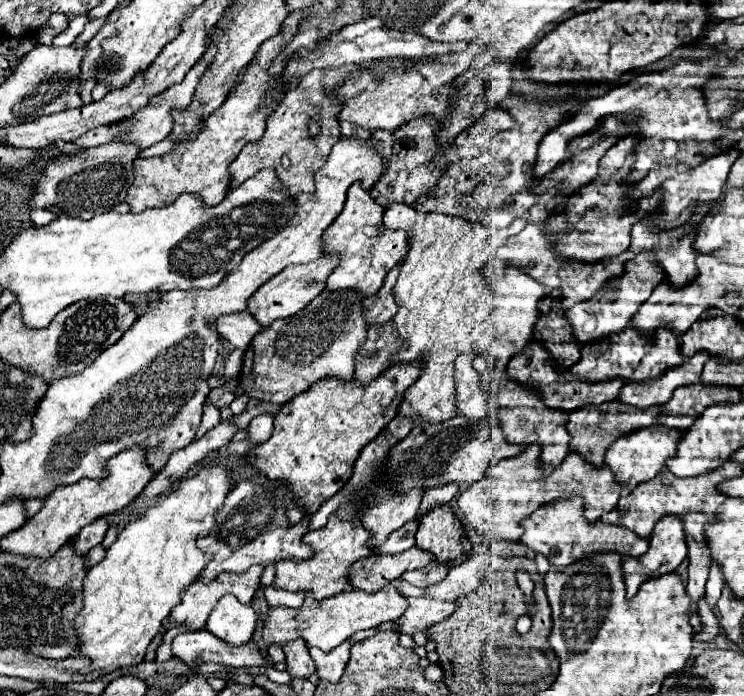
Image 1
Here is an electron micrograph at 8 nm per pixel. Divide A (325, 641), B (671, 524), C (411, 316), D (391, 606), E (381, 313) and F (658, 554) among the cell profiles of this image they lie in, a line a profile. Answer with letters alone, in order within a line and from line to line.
A D
B F
C
E

